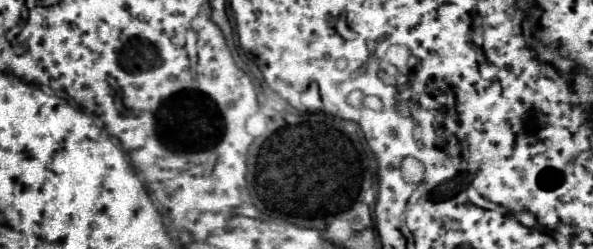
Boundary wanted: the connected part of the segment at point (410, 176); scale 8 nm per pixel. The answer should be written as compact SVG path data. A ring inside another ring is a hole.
M398 155L398 163L402 163L402 165L400 165L400 177L402 177L406 183L418 185L424 180L426 167L424 167L424 163L418 161L416 157ZM407 161L411 161L411 165L404 165Z

